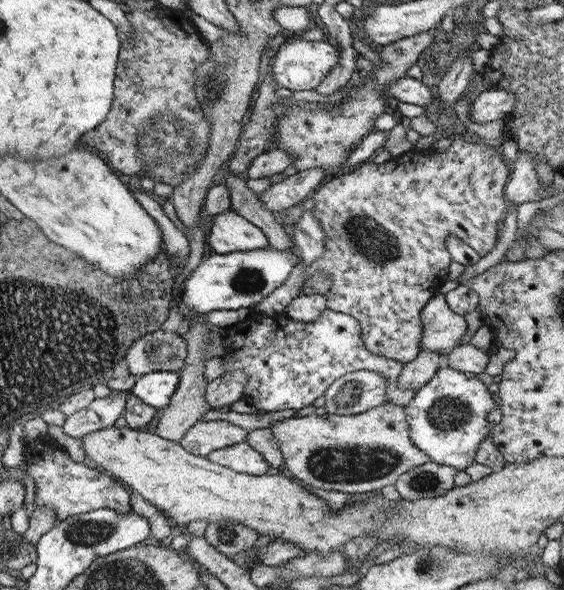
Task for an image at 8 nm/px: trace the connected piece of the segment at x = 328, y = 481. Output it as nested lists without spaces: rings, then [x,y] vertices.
[[[384,403],[367,412],[339,416],[326,414],[288,418],[271,424],[268,429],[276,437],[283,452],[283,465],[307,484],[308,488],[336,492],[374,492],[394,485],[402,474],[416,466],[432,462],[410,439],[405,408]]]

